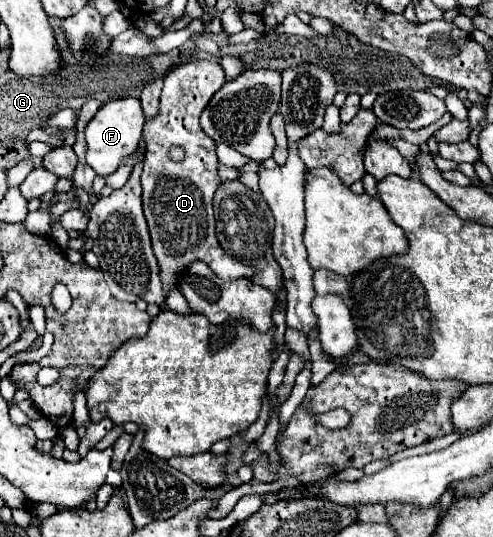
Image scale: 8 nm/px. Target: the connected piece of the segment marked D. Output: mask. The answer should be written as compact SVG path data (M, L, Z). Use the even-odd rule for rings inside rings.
M191 60L171 66L165 72L165 86L159 100L157 116L145 120L143 140L147 146L145 166L141 174L143 184L143 210L151 232L153 252L159 262L163 288L175 288L173 276L191 264L193 260L205 260L213 272L223 280L251 278L253 268L233 260L223 252L215 236L213 218L213 194L217 190L217 156L215 142L205 134L199 124L199 116L211 96L225 84L223 68L211 60ZM171 148L183 148L185 158L181 162L171 160Z

